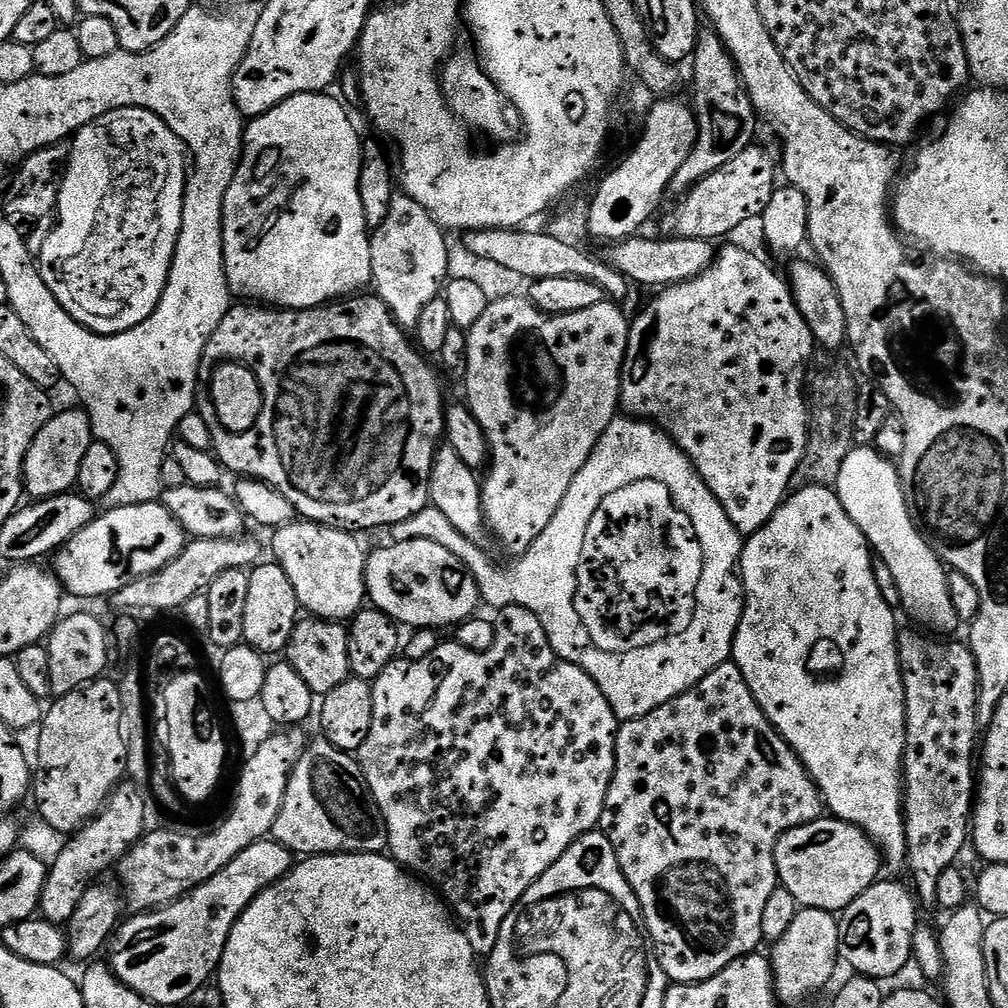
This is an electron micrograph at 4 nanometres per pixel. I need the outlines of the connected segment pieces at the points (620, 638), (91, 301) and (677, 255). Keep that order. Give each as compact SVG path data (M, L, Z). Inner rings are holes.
M617 416L612 420L594 448L594 454L590 454L586 466L582 466L582 470L578 470L578 478L574 478L574 482L570 482L570 490L566 490L566 498L562 498L562 506L558 506L558 514L554 514L550 526L546 526L546 530L542 530L542 534L538 534L534 546L530 546L527 552L515 561L516 566L503 568L502 565L495 564L480 549L481 545L477 541L466 538L461 532L454 530L454 526L450 526L450 518L446 518L446 514L442 514L442 510L431 506L423 508L414 518L408 518L406 522L392 525L390 535L392 535L391 543L394 544L411 540L425 540L426 542L438 542L438 546L446 546L446 550L450 550L450 554L458 557L472 571L472 577L476 580L480 591L481 601L485 605L489 604L493 610L509 608L513 604L533 612L538 618L538 622L542 622L542 626L546 630L546 638L550 642L554 654L558 654L566 662L578 665L582 670L586 670L586 674L590 674L590 678L594 678L594 682L598 682L602 694L606 694L606 700L610 702L610 706L616 714L617 721L637 720L639 716L645 716L658 710L658 706L678 698L683 692L689 692L698 682L702 682L702 678L706 678L706 674L710 674L718 666L732 660L732 643L744 613L744 581L740 579L737 572L740 566L740 555L744 552L745 537L740 535L734 522L730 522L726 510L722 510L722 502L718 502L718 498L714 498L710 486L706 486L706 482L698 474L698 470L690 462L690 458L666 433L657 430L651 421L629 416ZM680 603L684 603L684 608L679 612L660 612L660 608L676 608Z
M123 108L114 110L86 126L82 126L79 132L71 137L72 153L66 159L64 181L58 194L58 206L56 207L58 219L51 225L50 231L43 237L44 245L38 252L38 267L40 277L50 286L54 298L58 298L61 306L69 312L79 324L86 326L90 331L97 332L99 336L113 336L119 332L128 332L134 326L146 322L156 313L156 307L168 285L168 273L172 271L172 259L176 243L180 237L182 226L182 206L184 205L184 187L188 185L190 175L190 157L184 143L150 110L145 108Z
M644 234L631 236L629 240L622 240L611 245L606 253L606 259L613 268L619 270L633 285L645 284L652 290L663 290L673 284L681 284L701 276L712 261L716 259L717 249L713 241L686 238L663 238L664 240L647 240Z

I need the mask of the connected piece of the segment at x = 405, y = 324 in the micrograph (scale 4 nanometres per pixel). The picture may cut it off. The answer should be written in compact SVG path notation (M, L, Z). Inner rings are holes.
M396 194L392 197L390 214L386 214L386 222L378 226L371 233L372 242L372 284L375 295L392 312L396 323L405 330L415 329L418 318L422 318L422 310L426 305L434 302L434 298L441 295L440 283L449 279L447 272L447 242L449 237L445 229L441 228L425 208L405 194Z

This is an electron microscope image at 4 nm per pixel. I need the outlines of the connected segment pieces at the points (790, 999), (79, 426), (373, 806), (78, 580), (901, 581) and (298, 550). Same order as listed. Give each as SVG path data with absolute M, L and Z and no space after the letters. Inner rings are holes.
M800 908L794 922L790 922L790 930L782 934L782 938L775 941L773 952L770 952L772 976L776 980L776 994L781 1005L800 1004L811 998L815 992L820 992L832 980L836 972L836 964L840 960L840 925L837 917L826 910L817 908Z
M84 410L79 411L57 411L34 438L24 463L24 491L29 497L45 500L47 496L61 496L63 492L70 492L76 488L78 466L82 466L82 458L94 442L88 413Z
M323 738L313 739L301 754L270 836L293 854L304 858L339 856L346 852L383 853L388 847L386 822L382 818L382 810L378 810L378 802L374 802L374 794L370 794L370 786L366 782L366 774L360 768L359 759L355 755L338 750L329 740Z
M139 504L101 511L74 538L55 553L54 575L69 597L81 596L92 600L95 596L111 597L113 592L146 578L178 558L186 543L183 526L163 504Z
M853 447L846 462L842 462L834 491L846 514L850 514L852 521L868 539L878 560L890 568L897 583L899 607L904 607L918 623L925 624L920 626L929 633L952 634L956 627L961 627L962 621L951 598L949 569L936 555L929 537L918 527L906 495L905 481L904 484L900 481L900 472L892 464L895 463L889 457L880 455L875 447Z
M297 518L275 529L271 536L275 563L280 565L286 578L290 578L296 601L309 617L348 622L365 607L366 548L356 541L359 539L353 533Z

